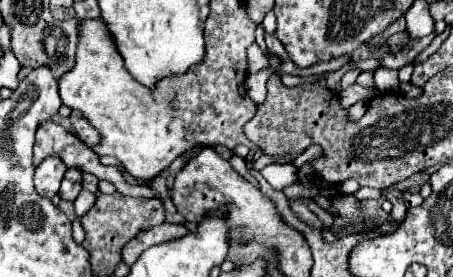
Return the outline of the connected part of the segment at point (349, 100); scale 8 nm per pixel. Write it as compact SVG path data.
M353 83L351 87L347 87L345 91L339 93L339 99L341 99L341 105L343 105L345 109L349 109L349 107L355 105L357 101L367 101L367 99L371 99L371 97L375 97L375 95L379 95L379 91L369 91L369 89L365 89L365 87Z

